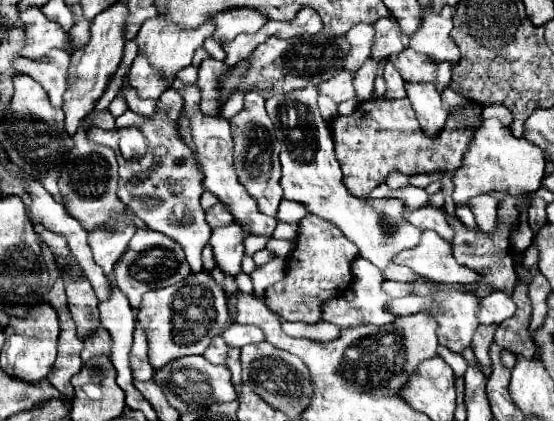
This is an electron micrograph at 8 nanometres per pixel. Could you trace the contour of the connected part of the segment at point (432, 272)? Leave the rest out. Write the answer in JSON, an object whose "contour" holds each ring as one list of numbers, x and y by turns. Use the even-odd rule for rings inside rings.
{"contour":[[425,230,421,242,415,248,397,254,395,262,409,266,421,278,445,284,471,284,479,278,475,270,461,266,453,258,451,244,433,230]]}

